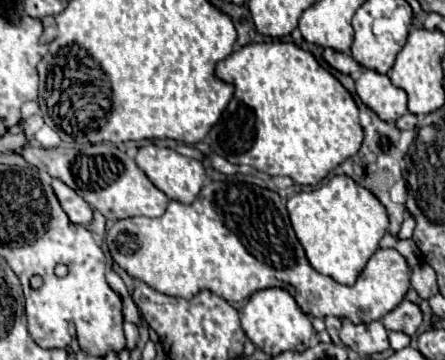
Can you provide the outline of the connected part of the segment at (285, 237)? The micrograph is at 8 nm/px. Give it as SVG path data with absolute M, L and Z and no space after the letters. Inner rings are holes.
M228 179L228 181L212 181L202 187L202 199L198 197L190 205L180 201L170 201L166 213L162 217L128 217L116 221L106 231L106 247L112 259L134 279L144 281L148 287L174 295L192 299L196 291L208 289L228 303L246 301L254 291L268 289L268 287L284 287L292 291L298 305L316 317L348 317L352 323L370 323L382 319L390 313L410 289L410 269L406 259L396 249L378 249L364 271L360 273L358 281L352 287L340 285L334 279L318 273L306 259L306 253L294 235L294 229L288 219L286 205L282 203L280 195L258 185L246 183L242 179Z

